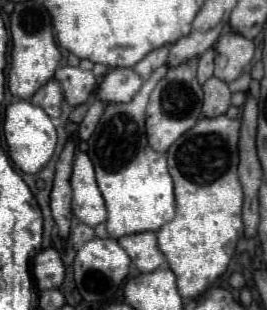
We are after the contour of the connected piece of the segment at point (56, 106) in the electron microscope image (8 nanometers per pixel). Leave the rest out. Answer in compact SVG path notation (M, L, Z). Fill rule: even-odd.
M49 80L47 84L43 84L31 98L33 104L41 106L51 118L61 114L61 102L63 102L63 92L61 86L55 80Z

